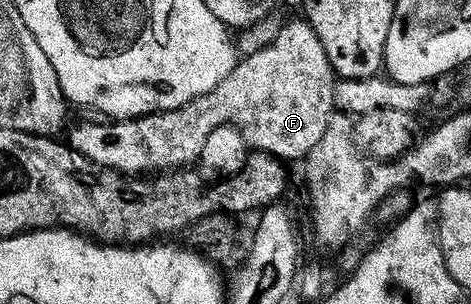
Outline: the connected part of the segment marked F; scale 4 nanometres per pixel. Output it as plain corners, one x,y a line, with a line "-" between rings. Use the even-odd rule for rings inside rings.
306,19
284,21
276,38
266,47
241,56
230,75
218,83
206,95
198,95
190,103
177,109
167,109
161,113
147,113
141,117
127,119
104,119
99,125
92,121
89,125
78,125
67,130
67,144
78,150
86,159
114,167
120,173
151,175
157,171
171,171
191,166
204,155
206,141
219,125
234,125
243,134
253,150
271,153
281,159
288,157
307,158
309,151
318,143
337,112
337,76
332,70
330,59
322,47
322,39

